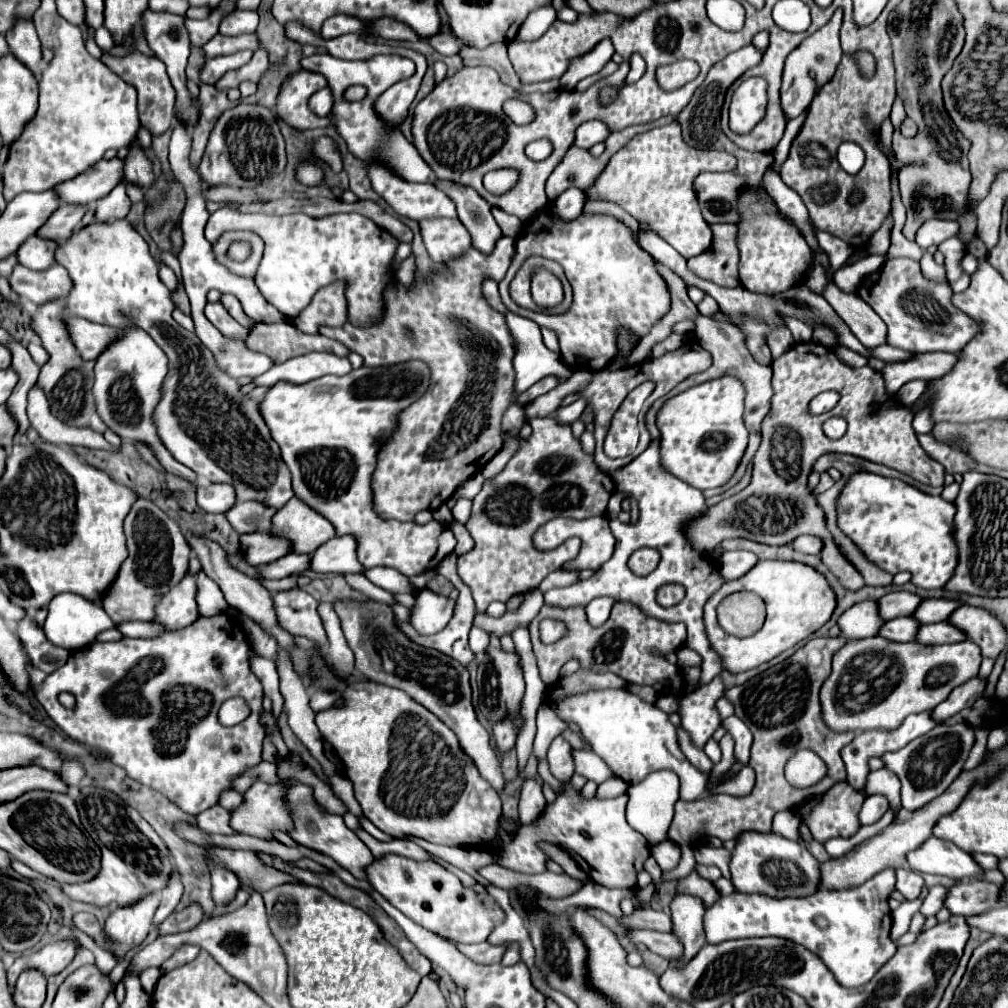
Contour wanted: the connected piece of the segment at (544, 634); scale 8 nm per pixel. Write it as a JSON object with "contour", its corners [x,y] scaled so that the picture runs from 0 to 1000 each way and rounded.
{"contour":[[[541,614],[536,618],[538,637],[550,637],[556,631],[560,631],[560,618],[548,614]]]}

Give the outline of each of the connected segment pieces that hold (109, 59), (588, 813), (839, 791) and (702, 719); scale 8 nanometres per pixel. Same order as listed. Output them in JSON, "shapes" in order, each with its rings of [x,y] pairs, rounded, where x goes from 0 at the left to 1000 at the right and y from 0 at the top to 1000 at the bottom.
{"shapes":[[[[131,50],[125,56],[111,56],[109,52],[101,52],[101,63],[105,63],[111,71],[115,71],[121,79],[131,83],[137,91],[137,113],[141,125],[151,133],[151,135],[161,135],[169,127],[171,111],[173,111],[173,99],[175,99],[175,89],[169,83],[169,77],[165,73],[163,62],[159,62],[155,56],[145,56],[139,50]]],[[[562,776],[560,778],[560,786],[554,788],[552,796],[544,798],[542,806],[532,813],[532,817],[520,819],[516,823],[516,827],[512,829],[512,833],[508,837],[504,837],[500,843],[494,845],[494,853],[492,855],[496,859],[500,859],[500,861],[506,861],[506,863],[518,865],[518,867],[540,865],[542,863],[540,857],[542,857],[544,849],[540,849],[540,845],[534,841],[534,835],[536,833],[544,833],[546,837],[552,837],[558,843],[562,843],[573,855],[573,859],[585,869],[587,875],[591,875],[595,879],[601,879],[601,881],[629,881],[631,879],[631,867],[637,863],[639,853],[645,849],[645,837],[641,835],[641,831],[633,823],[629,823],[621,815],[621,796],[623,796],[621,788],[605,792],[605,794],[591,794],[591,792],[577,794],[573,784],[569,784],[565,780],[565,776]]],[[[839,776],[827,778],[819,792],[810,798],[800,812],[800,817],[810,835],[817,837],[823,831],[843,831],[851,825],[851,806],[857,796],[857,788],[843,782]]],[[[708,673],[704,679],[698,679],[688,687],[679,688],[679,692],[675,694],[673,708],[677,712],[677,722],[685,728],[687,738],[694,744],[714,720],[714,710],[708,698],[716,690],[718,679],[714,673]]]]}

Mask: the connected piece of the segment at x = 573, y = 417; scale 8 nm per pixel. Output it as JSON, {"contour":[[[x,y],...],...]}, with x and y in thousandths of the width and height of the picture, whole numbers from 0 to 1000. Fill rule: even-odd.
{"contour":[[[575,395],[575,397],[571,397],[571,399],[563,401],[563,403],[556,403],[548,411],[548,415],[552,415],[556,421],[567,421],[567,419],[571,419],[575,415],[575,411],[579,409],[579,405],[581,405],[581,399]]]}

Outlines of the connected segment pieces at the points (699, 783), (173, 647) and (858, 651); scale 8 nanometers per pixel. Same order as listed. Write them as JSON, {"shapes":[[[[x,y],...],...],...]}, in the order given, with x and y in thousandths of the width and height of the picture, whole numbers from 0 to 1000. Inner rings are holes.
{"shapes":[[[[601,683],[601,685],[583,685],[577,688],[565,688],[558,694],[552,694],[548,698],[548,704],[558,712],[558,714],[565,714],[571,716],[577,724],[577,728],[583,732],[583,736],[587,738],[587,744],[605,760],[605,764],[617,772],[623,778],[631,778],[635,774],[639,774],[645,766],[651,764],[667,764],[673,768],[675,772],[675,790],[677,792],[692,792],[694,788],[698,788],[702,770],[694,764],[690,764],[683,752],[677,748],[675,738],[673,738],[673,730],[671,730],[671,722],[663,716],[663,708],[659,708],[657,704],[653,704],[649,698],[637,696],[631,688],[625,688],[617,683]]],[[[218,609],[212,613],[196,613],[181,625],[165,627],[165,631],[151,635],[121,633],[117,637],[93,637],[87,643],[71,647],[62,663],[46,671],[38,685],[38,696],[69,732],[101,744],[105,752],[123,762],[131,774],[161,786],[185,808],[196,810],[216,796],[220,784],[230,782],[228,774],[232,770],[260,754],[263,724],[256,716],[260,706],[260,679],[248,665],[246,653],[250,641],[238,621],[236,615]],[[63,685],[75,690],[73,704],[65,704],[58,696],[58,688]],[[232,690],[244,694],[250,706],[242,716],[226,722],[216,716],[216,704],[222,694]]],[[[873,631],[859,635],[841,635],[835,645],[829,647],[825,657],[825,669],[819,673],[813,685],[815,698],[815,714],[827,726],[859,726],[859,724],[883,724],[895,718],[901,708],[923,706],[931,700],[948,681],[964,675],[970,669],[974,657],[972,643],[962,637],[935,639],[935,641],[915,641],[909,637],[887,639],[875,635]]]]}

